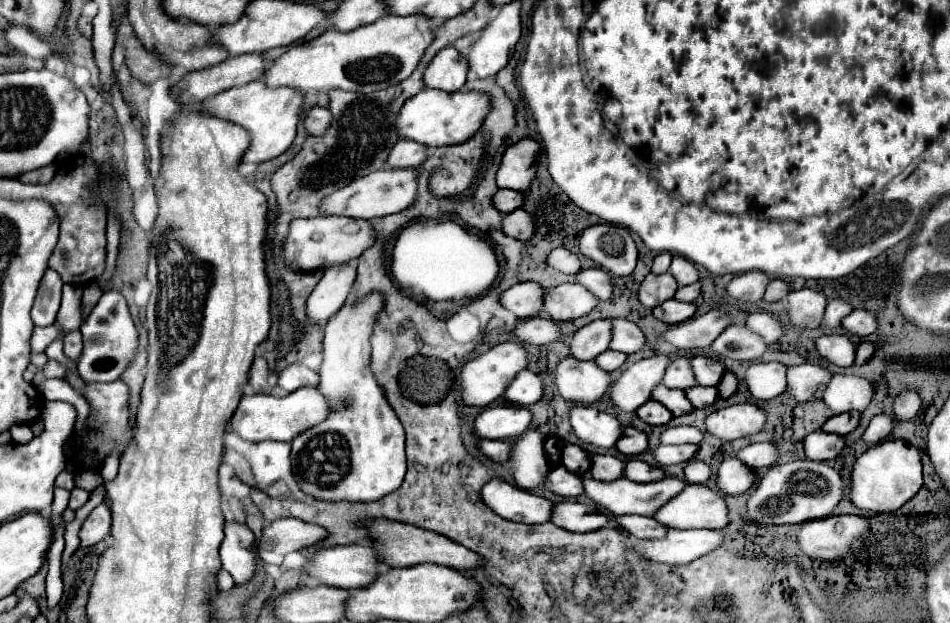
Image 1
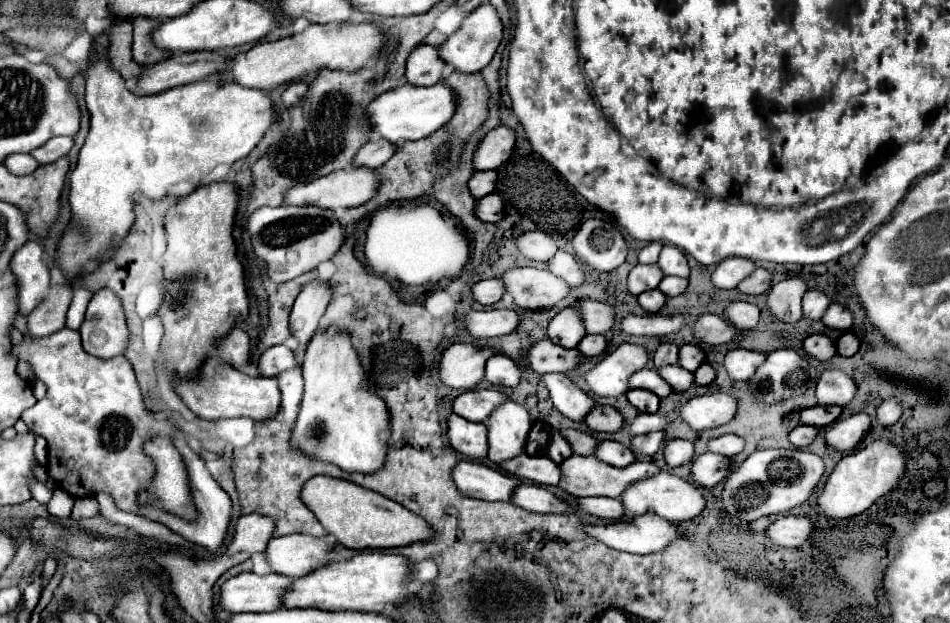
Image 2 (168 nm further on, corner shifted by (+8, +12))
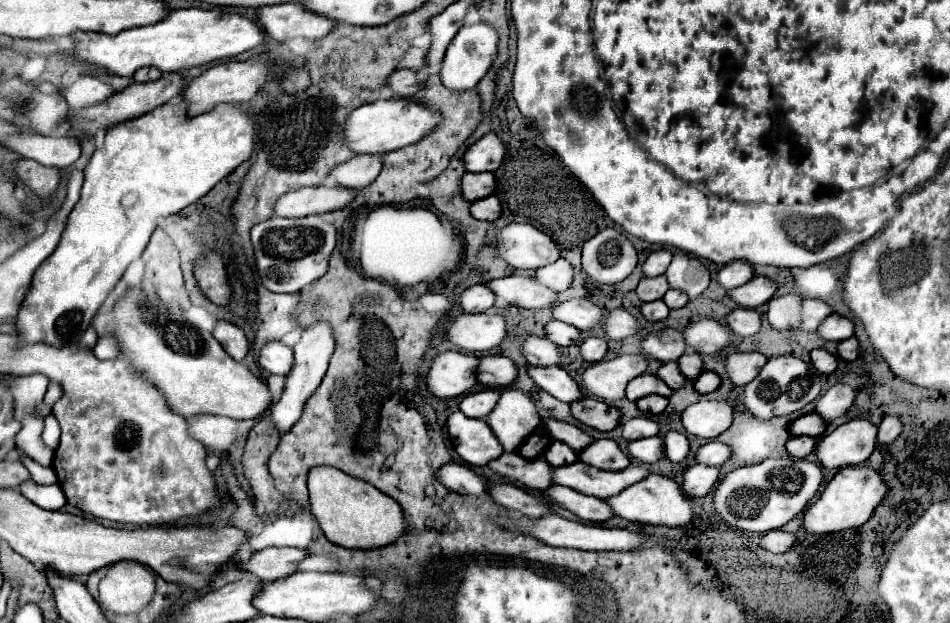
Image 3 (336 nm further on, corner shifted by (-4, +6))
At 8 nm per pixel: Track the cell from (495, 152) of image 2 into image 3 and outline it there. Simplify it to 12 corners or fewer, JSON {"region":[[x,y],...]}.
{"region":[[486,133],[464,153],[470,173],[498,169],[504,145],[494,133]]}

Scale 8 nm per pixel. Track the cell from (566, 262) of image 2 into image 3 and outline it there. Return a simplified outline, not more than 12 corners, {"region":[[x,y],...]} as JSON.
{"region":[[558,259],[534,271],[534,279],[552,291],[572,285],[574,269]]}

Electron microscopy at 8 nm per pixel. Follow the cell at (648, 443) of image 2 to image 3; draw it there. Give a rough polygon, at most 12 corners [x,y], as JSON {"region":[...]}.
{"region":[[660,437],[632,441],[628,455],[640,463],[656,463],[662,455]]}

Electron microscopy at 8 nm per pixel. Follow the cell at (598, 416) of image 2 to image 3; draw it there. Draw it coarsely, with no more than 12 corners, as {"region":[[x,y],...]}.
{"region":[[582,397],[570,403],[580,423],[612,431],[620,411],[604,401]]}

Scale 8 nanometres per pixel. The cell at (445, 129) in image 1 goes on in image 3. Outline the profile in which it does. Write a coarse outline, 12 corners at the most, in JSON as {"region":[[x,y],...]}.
{"region":[[378,99],[346,117],[356,155],[416,143],[436,115],[412,99]]}

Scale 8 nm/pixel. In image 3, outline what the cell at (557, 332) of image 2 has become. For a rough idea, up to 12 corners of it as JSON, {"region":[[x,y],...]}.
{"region":[[550,321],[546,337],[560,347],[580,339],[580,331],[568,323]]}

